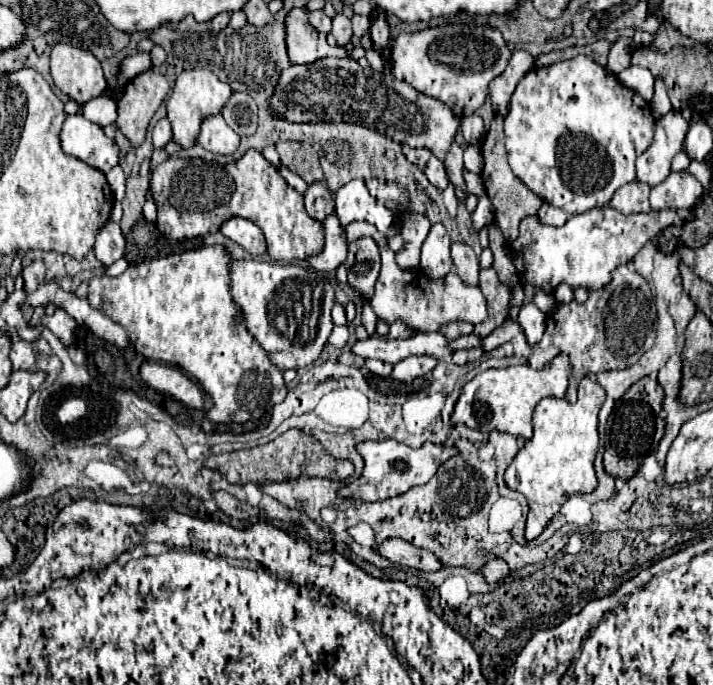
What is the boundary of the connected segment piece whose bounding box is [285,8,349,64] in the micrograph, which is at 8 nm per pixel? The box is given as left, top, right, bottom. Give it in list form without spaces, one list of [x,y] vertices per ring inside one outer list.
[[[293,8],[285,16],[285,44],[287,54],[293,64],[311,64],[325,56],[337,56],[347,58],[349,52],[341,46],[329,46],[325,36],[317,32],[309,20],[307,12],[303,8]]]

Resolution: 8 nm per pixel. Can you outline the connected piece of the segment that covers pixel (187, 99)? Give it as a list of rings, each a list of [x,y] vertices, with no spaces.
[[[193,68],[193,70],[185,70],[177,76],[171,98],[167,102],[167,118],[171,122],[173,128],[173,142],[177,142],[181,148],[191,148],[197,142],[197,134],[201,128],[201,122],[207,116],[215,116],[221,112],[221,108],[225,106],[225,102],[231,96],[231,88],[229,84],[221,82],[211,70],[205,68]]]

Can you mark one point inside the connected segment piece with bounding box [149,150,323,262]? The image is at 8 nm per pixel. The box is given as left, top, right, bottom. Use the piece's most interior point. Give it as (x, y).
(193, 197)

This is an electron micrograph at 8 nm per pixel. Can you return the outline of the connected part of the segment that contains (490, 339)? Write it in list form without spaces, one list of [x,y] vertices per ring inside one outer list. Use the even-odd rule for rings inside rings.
[[[517,284],[517,286],[513,288],[513,300],[510,300],[509,320],[506,320],[502,326],[495,329],[493,334],[489,334],[489,336],[483,340],[481,346],[485,348],[485,352],[489,352],[489,350],[505,344],[505,342],[509,342],[509,340],[521,330],[517,321],[519,308],[521,308],[521,300],[523,300],[523,288],[521,288],[521,284]]]

